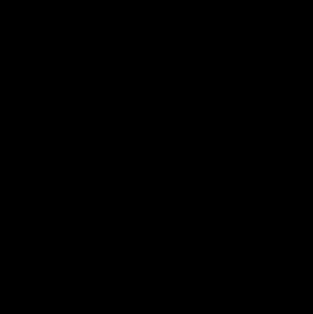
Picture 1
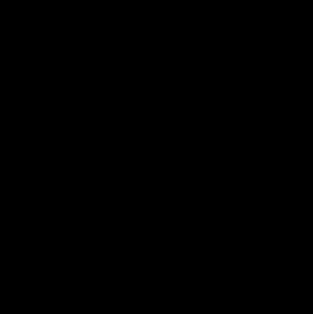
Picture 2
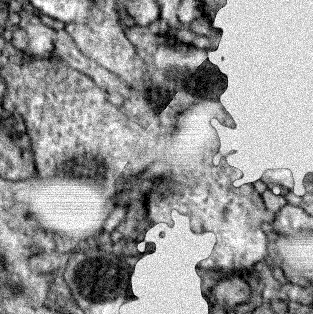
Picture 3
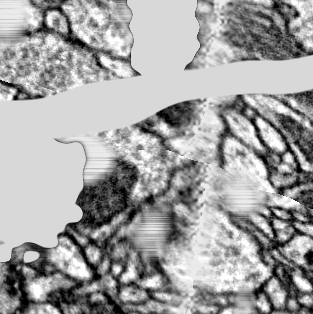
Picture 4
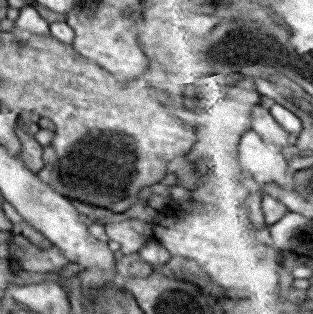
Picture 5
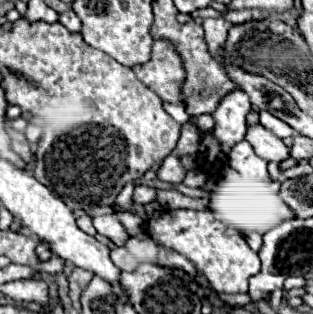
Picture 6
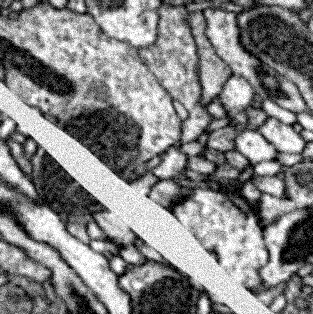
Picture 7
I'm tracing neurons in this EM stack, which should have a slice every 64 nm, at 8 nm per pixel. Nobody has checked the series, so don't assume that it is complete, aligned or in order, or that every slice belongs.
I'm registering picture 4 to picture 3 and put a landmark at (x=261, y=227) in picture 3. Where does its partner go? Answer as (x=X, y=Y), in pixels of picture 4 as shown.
(x=269, y=252)

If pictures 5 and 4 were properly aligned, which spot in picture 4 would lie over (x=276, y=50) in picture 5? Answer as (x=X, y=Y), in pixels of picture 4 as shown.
(x=276, y=31)

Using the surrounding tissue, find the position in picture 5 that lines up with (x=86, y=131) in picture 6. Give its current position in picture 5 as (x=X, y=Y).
(x=99, y=137)

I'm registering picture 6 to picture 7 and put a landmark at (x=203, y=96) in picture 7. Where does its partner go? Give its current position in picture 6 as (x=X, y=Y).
(x=200, y=100)

